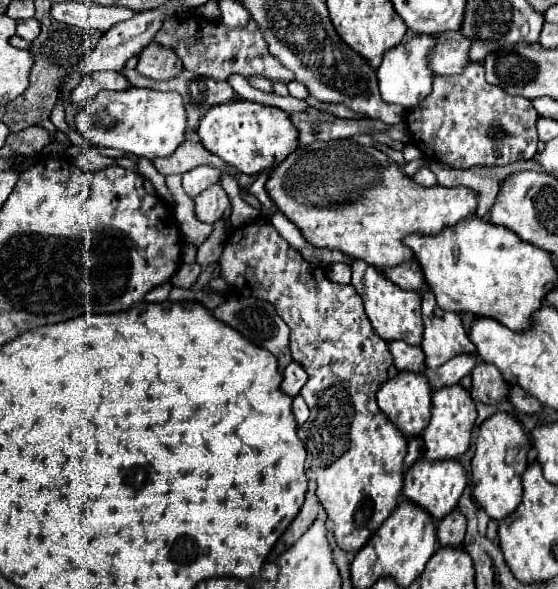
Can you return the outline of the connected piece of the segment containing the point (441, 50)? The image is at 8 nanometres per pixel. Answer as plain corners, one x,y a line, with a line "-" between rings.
444,32
438,36
440,44
436,46
436,52
432,52
432,70
440,76
462,74
464,68
472,62
470,60
472,42
460,32

